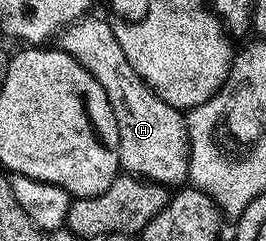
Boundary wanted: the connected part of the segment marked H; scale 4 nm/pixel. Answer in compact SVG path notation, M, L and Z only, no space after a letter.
M80 18L67 25L58 33L57 44L101 82L119 127L120 169L153 184L182 185L188 179L191 152L184 113L155 95L129 66L129 58L125 58L125 50L121 50L121 42L117 42L110 23L106 19L91 19Z

